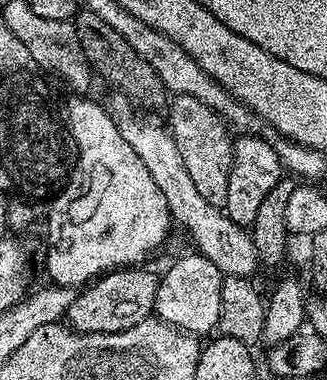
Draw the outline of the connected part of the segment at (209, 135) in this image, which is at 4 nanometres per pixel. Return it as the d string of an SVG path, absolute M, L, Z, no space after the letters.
M174 94L169 99L168 127L176 142L176 150L180 150L180 158L184 158L184 170L188 170L196 190L200 190L210 204L225 205L234 149L231 129L218 113L188 94Z

